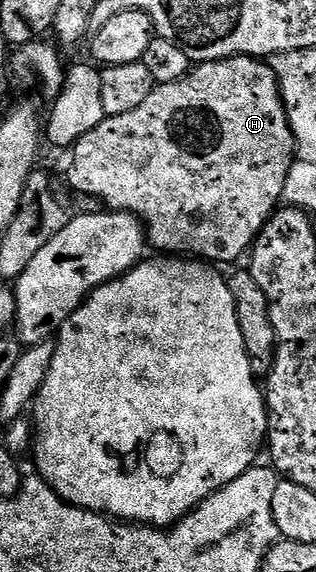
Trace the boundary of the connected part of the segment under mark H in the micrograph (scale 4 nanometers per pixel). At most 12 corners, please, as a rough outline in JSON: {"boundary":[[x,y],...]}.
{"boundary":[[227,57],[70,150],[160,255],[247,254],[297,160],[279,81]]}

